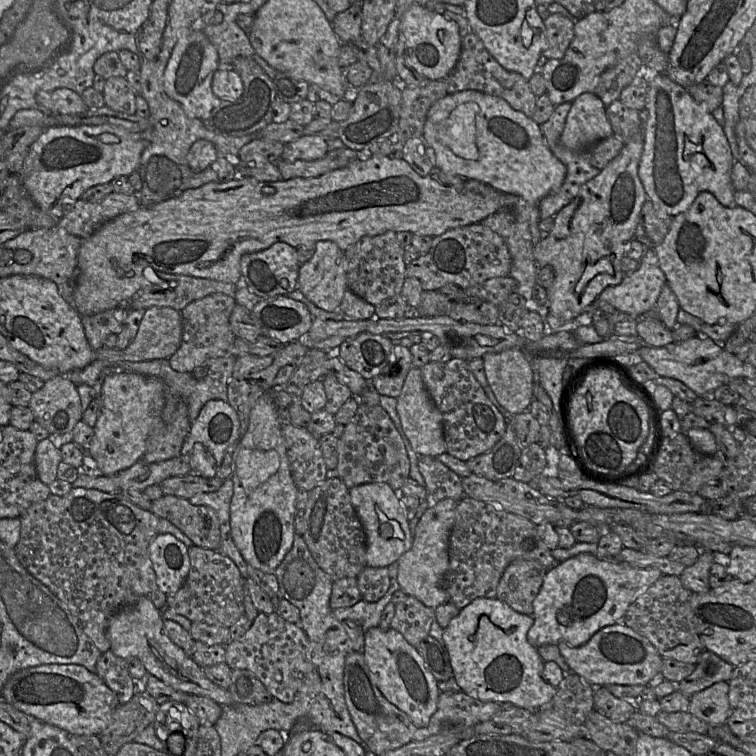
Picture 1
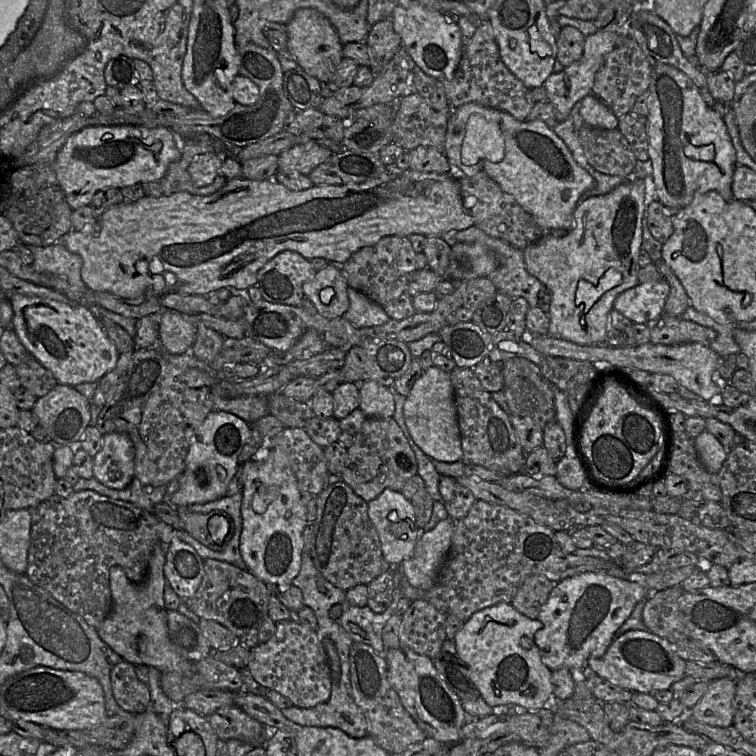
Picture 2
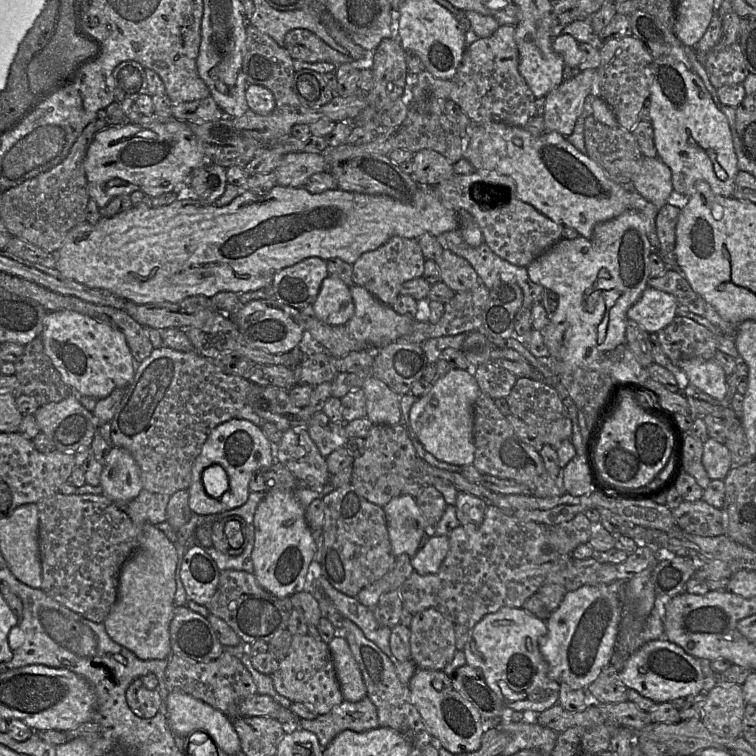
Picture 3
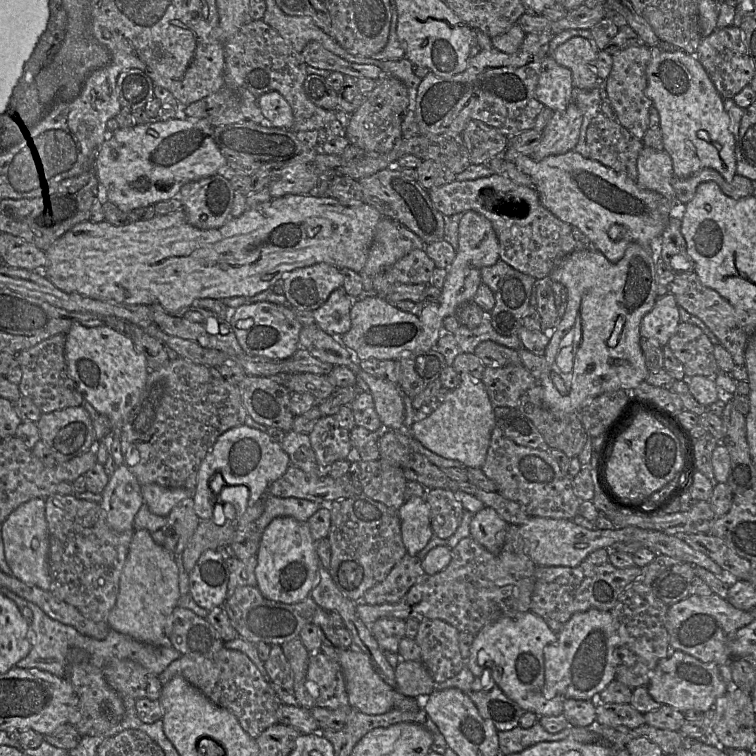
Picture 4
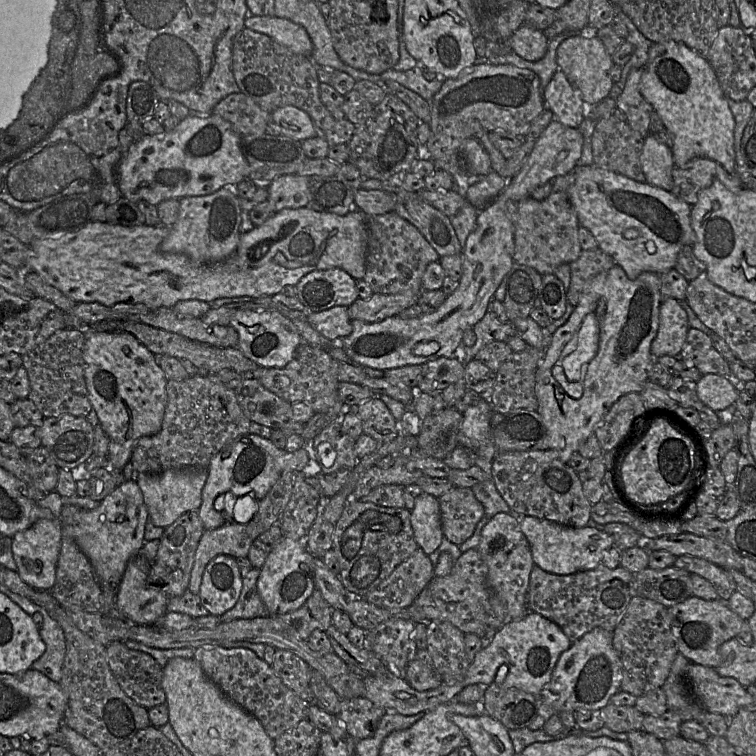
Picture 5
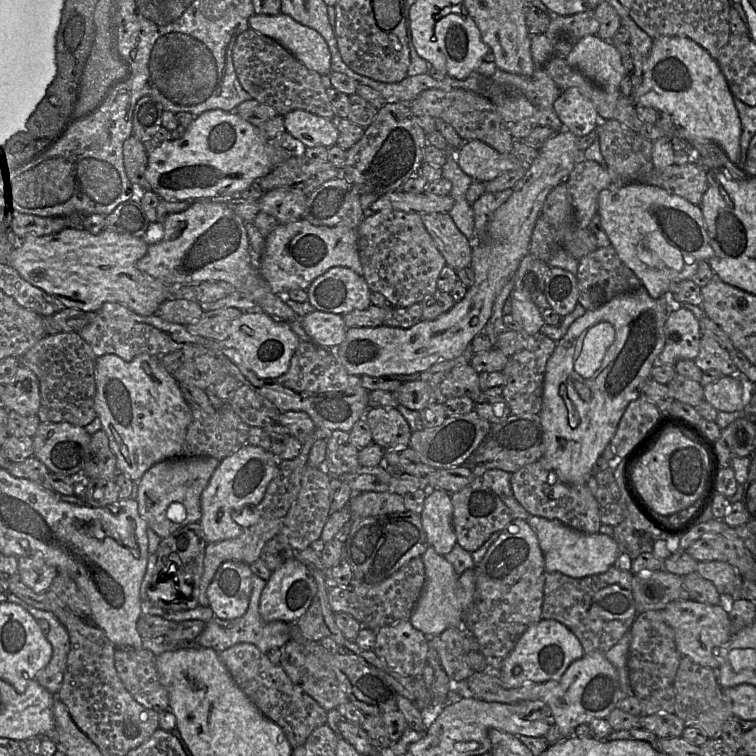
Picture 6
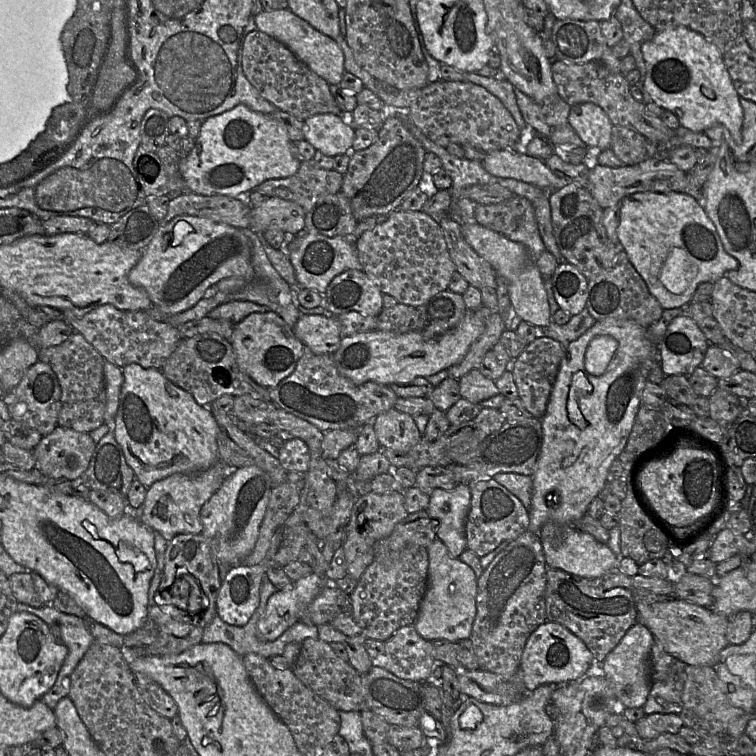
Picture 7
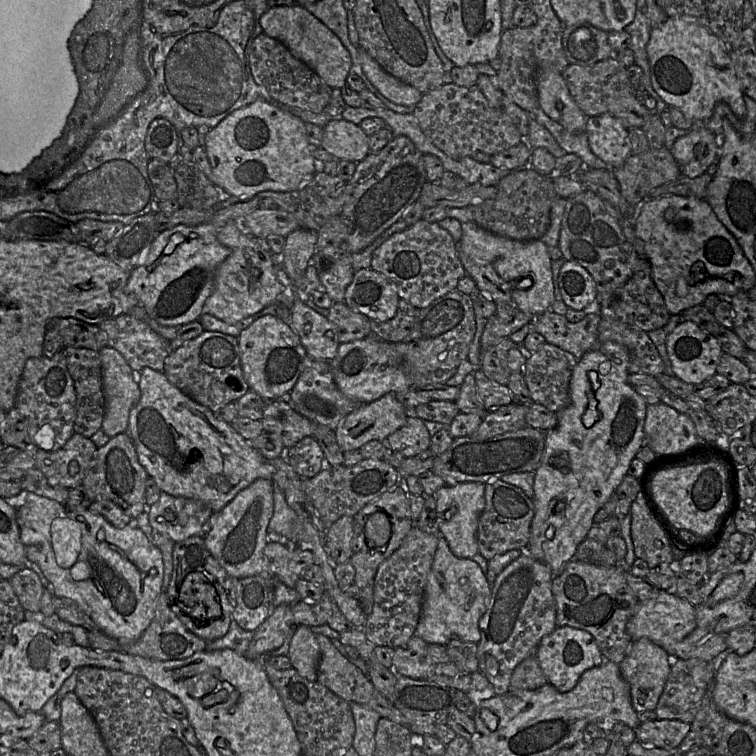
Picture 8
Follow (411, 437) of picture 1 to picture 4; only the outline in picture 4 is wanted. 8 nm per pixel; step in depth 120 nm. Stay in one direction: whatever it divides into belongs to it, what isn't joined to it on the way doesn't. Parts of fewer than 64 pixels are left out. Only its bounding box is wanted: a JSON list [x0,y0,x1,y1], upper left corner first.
[411,373,497,468]

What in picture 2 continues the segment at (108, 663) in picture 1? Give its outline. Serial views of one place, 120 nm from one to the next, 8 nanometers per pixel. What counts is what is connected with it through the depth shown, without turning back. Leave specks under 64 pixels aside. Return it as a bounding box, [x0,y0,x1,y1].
[110,660,150,714]

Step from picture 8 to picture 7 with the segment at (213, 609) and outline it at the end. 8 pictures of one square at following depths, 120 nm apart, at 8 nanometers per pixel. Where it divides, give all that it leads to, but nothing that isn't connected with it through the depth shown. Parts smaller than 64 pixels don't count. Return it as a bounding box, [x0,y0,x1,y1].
[158,573,208,612]

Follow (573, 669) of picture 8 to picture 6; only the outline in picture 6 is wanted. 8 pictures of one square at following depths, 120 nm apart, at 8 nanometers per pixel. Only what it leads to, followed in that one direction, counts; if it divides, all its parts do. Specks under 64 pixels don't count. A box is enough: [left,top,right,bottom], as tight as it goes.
[499,619,585,688]

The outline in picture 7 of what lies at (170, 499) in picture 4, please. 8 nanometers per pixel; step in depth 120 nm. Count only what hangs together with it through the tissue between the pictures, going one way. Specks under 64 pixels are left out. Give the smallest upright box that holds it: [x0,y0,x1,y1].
[142,460,236,541]

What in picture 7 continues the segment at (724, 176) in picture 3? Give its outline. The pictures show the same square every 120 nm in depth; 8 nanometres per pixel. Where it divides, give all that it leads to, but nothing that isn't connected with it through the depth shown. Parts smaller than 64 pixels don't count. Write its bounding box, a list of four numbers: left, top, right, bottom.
[642,26,744,144]

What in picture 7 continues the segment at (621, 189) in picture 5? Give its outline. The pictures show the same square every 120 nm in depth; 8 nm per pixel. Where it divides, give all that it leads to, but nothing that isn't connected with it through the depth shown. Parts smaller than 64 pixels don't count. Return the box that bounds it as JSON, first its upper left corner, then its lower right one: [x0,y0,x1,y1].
[617,192,739,309]

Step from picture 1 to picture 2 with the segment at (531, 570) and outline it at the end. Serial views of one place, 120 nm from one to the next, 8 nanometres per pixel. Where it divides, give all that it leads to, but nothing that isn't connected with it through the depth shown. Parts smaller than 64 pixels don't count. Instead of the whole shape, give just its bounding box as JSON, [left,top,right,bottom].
[510,575,554,619]

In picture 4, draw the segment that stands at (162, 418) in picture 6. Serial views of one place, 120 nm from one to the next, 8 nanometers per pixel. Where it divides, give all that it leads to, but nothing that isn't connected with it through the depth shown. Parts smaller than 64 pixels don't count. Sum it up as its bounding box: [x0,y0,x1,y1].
[64,323,150,464]

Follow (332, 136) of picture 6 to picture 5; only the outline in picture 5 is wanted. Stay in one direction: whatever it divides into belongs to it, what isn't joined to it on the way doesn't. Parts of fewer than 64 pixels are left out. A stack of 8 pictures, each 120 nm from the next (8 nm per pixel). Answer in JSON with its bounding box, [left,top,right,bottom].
[270,105,321,142]

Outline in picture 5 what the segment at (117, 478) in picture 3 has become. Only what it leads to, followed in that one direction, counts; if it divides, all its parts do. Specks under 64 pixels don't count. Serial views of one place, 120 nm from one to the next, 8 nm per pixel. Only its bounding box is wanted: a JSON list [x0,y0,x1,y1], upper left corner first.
[74,479,148,591]

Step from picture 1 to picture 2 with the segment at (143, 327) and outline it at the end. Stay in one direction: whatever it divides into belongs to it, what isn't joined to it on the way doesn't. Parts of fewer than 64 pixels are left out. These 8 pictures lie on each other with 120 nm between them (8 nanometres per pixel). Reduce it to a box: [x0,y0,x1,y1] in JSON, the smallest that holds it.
[158,310,196,354]

